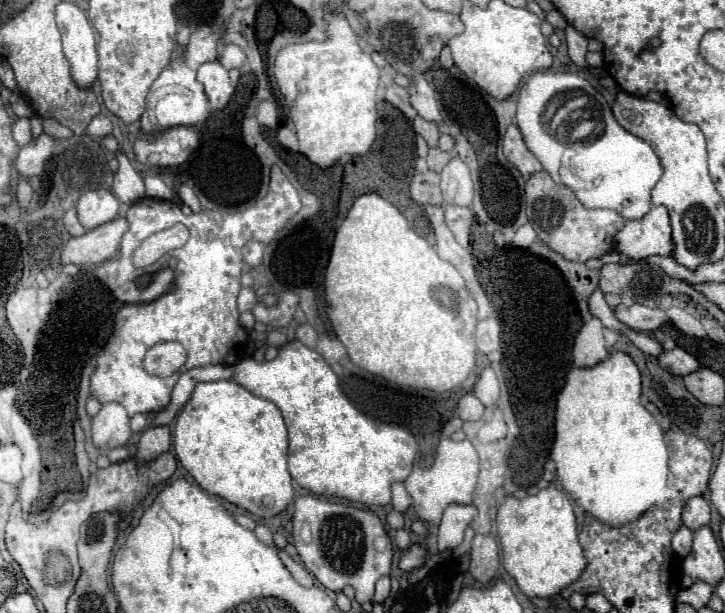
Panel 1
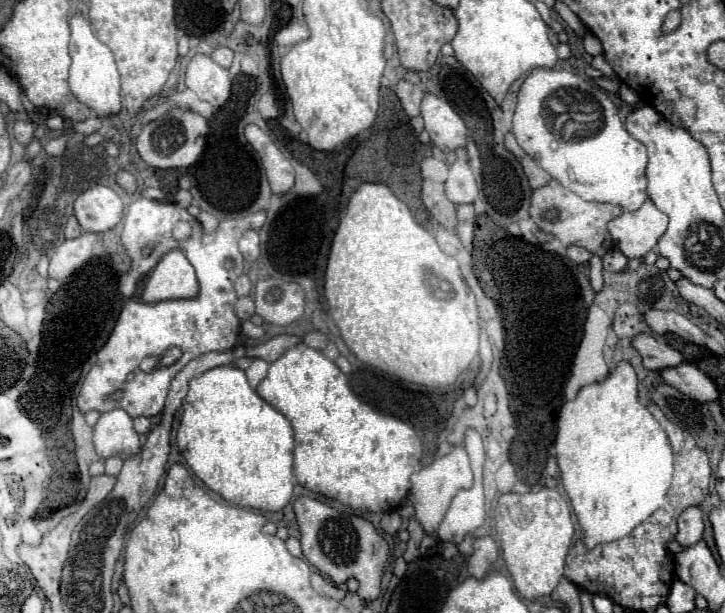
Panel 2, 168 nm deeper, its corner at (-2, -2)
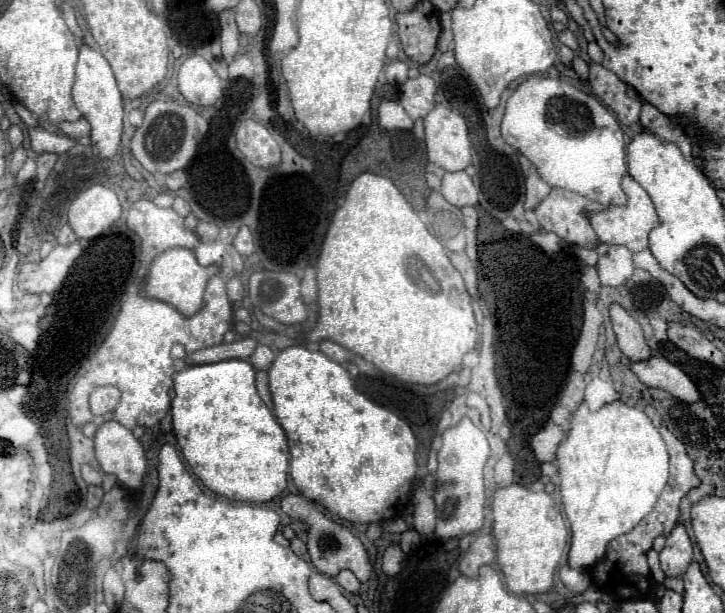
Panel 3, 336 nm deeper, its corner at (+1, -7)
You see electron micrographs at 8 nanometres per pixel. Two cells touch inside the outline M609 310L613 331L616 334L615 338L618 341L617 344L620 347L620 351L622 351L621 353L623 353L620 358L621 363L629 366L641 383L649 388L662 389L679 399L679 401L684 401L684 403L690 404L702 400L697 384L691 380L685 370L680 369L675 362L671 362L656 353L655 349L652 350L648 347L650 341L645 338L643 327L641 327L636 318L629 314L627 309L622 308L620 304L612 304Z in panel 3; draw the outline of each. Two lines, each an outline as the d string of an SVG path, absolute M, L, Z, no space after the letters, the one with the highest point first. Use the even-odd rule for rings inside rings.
M612 304L609 310L613 331L616 334L615 338L623 356L633 362L650 359L655 349L648 347L650 341L645 338L643 327L638 320L633 318L620 304Z
M656 352L647 361L633 362L625 356L620 360L622 364L629 366L641 383L649 388L662 389L688 404L702 400L697 384L685 370Z

